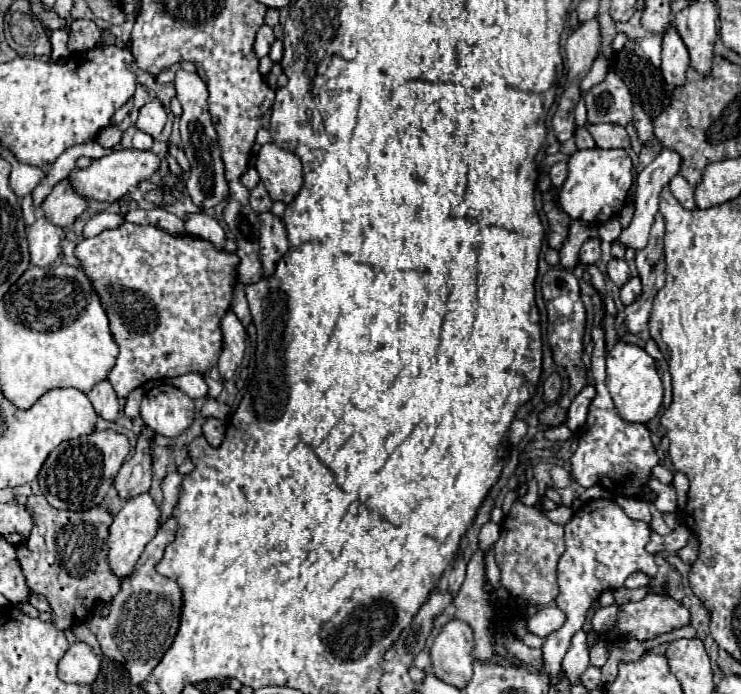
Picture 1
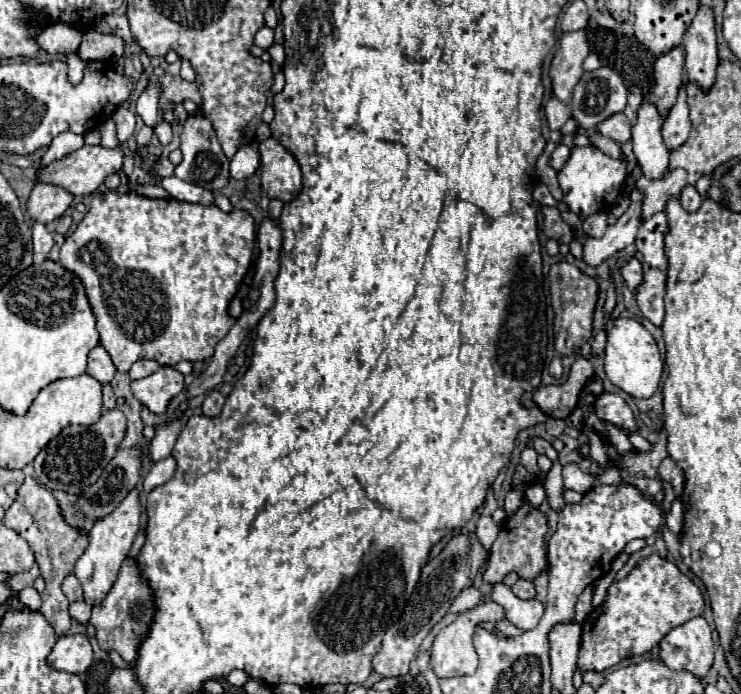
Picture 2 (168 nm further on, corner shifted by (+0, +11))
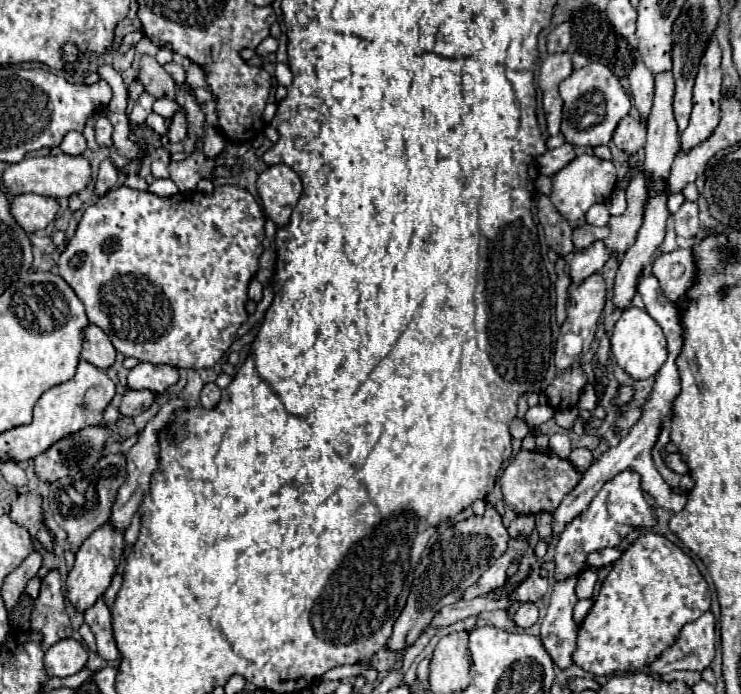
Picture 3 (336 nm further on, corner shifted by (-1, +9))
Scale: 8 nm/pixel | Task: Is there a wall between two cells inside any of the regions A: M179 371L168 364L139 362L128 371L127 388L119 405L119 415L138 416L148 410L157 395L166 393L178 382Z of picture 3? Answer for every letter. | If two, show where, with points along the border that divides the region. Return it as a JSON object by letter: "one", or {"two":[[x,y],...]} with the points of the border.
{"A":{"two":[[127,388],[151,389],[156,395]]}}

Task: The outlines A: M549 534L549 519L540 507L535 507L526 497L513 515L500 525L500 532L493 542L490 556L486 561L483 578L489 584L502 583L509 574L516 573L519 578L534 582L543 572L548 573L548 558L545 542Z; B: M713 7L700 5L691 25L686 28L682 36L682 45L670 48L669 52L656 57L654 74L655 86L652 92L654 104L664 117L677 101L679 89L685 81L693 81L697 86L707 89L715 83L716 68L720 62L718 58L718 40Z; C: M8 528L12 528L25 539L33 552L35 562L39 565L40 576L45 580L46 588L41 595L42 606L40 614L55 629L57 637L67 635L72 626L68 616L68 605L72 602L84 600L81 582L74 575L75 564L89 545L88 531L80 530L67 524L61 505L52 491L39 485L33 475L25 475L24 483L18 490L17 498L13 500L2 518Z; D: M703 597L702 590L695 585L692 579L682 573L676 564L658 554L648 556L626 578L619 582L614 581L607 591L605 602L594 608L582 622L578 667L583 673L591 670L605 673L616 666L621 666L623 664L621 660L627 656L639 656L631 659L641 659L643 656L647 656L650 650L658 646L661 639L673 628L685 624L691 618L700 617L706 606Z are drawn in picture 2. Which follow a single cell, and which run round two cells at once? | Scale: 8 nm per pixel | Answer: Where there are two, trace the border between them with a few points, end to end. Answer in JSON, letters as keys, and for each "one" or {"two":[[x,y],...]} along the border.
{"A":"one","B":{"two":[[682,45],[684,63],[685,80]]},"C":{"two":[[73,574],[71,573],[62,582],[61,587],[69,603]]},"D":"one"}

